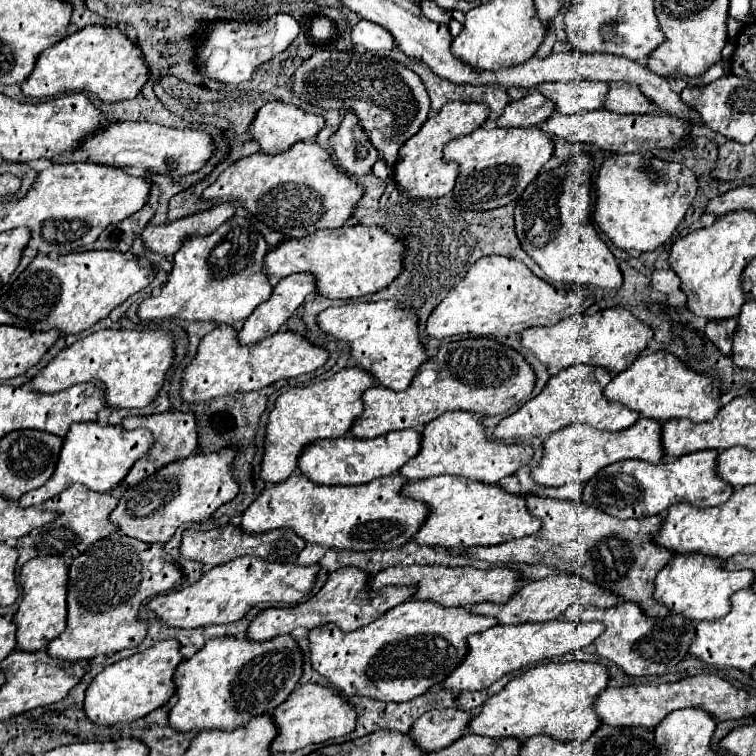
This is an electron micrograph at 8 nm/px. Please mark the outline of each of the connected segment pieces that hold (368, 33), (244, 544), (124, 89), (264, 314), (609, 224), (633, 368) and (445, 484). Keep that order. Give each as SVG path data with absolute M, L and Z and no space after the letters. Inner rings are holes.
M359 20L353 30L351 30L351 42L357 48L363 50L391 50L395 46L395 40L389 32L385 32L385 28L381 28L379 24L367 22L367 20Z
M223 526L207 532L197 532L197 530L185 530L183 540L181 540L181 556L185 560L195 560L203 566L219 566L227 564L235 558L241 556L255 556L267 562L281 562L281 564L293 564L295 556L305 548L305 542L293 534L291 530L271 530L269 534L241 534L239 528L233 526Z
M85 26L37 56L33 72L21 84L21 92L29 98L83 92L97 96L105 104L115 104L133 100L147 82L147 72L149 68L141 50L117 28Z
M293 274L277 282L273 286L271 298L259 304L245 320L243 328L237 332L237 340L241 342L241 346L255 344L279 332L279 326L291 318L291 314L303 304L305 296L313 290L315 282L311 274Z
M649 152L607 154L595 178L593 220L621 250L655 250L675 232L695 192L697 178L685 164L665 162Z
M657 350L649 356L639 356L627 370L619 372L603 390L609 402L619 402L643 418L653 418L659 422L687 418L693 422L705 422L713 418L719 410L719 386L721 382L715 378L707 378L703 374L693 372L683 362L679 362L673 354Z
M435 476L429 480L409 482L401 490L403 498L427 504L429 516L415 534L421 546L441 546L447 550L465 550L471 546L503 544L515 538L531 536L541 528L541 520L533 518L519 494L509 494L499 486L473 482L457 476Z

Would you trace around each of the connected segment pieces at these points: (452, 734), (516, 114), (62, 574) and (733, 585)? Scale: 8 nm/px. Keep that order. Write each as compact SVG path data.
M429 710L411 726L409 736L421 748L421 752L435 752L449 744L465 732L465 722L469 722L469 712L463 710Z
M529 92L525 98L517 102L509 102L501 116L497 118L497 126L517 126L517 128L533 128L545 122L553 114L553 106L545 102L545 98L537 92Z
M57 556L33 558L23 564L23 568L19 572L19 582L23 588L23 598L21 598L21 606L17 608L17 612L13 616L13 622L17 626L15 648L25 650L25 652L39 652L39 650L45 650L49 640L57 638L65 630L67 564Z
M685 554L685 558L671 558L667 562L667 566L657 574L653 598L657 602L661 602L663 606L667 606L671 614L679 614L679 616L683 616L687 620L719 620L731 610L729 598L737 590L749 588L751 580L753 580L753 574L749 574L749 570L729 572L729 570L721 568L721 562L713 562L713 558L697 558L697 554Z

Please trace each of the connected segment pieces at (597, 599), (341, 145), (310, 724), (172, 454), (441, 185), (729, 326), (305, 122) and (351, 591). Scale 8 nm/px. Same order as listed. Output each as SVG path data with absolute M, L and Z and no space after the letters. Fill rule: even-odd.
M575 574L567 576L549 576L537 582L527 582L521 590L513 594L513 598L505 604L473 604L469 608L471 614L481 614L481 616L493 616L497 624L527 624L527 622L547 622L555 620L561 612L565 612L571 604L581 602L583 606L599 606L599 608L609 608L617 602L613 594L607 594L605 590L593 586L591 582L585 582L581 578L575 578Z
M345 114L339 130L329 138L337 164L355 178L361 178L371 172L373 164L379 160L377 150L369 146L369 138L365 138L361 126L357 126L357 118L353 114Z
M303 684L297 686L289 698L277 706L271 714L273 724L277 726L277 736L271 740L269 750L271 752L295 752L299 748L305 748L307 744L319 744L329 738L345 736L353 732L355 728L355 710L341 700L331 688L319 686L319 684Z
M161 412L161 414L153 414L153 416L127 416L121 426L125 430L137 430L137 428L151 430L153 446L145 456L141 456L131 466L131 470L127 472L123 482L117 486L119 490L127 490L131 486L137 486L141 480L153 476L163 466L167 466L171 462L177 462L181 458L187 458L189 454L193 454L193 450L197 450L197 430L195 430L195 418L193 418L191 412Z
M449 102L445 104L437 116L431 116L421 130L411 136L401 148L399 158L393 168L393 176L397 186L411 198L441 198L449 194L455 186L457 178L457 164L445 164L443 162L443 148L447 142L467 136L475 128L479 128L489 114L489 108L485 104L477 102Z
M735 318L725 320L725 322L707 322L705 338L709 342L713 342L721 350L723 356L731 356L733 354L731 340L733 340L733 334L735 334L735 326L737 326Z
M275 100L275 102L267 102L265 106L259 108L253 122L249 124L249 134L259 144L263 154L279 154L279 152L285 152L293 142L315 138L321 128L323 128L321 116L303 112L291 104L283 104L283 102Z
M341 568L329 574L323 588L309 598L307 602L301 602L291 608L265 608L261 610L247 628L247 638L253 642L265 642L281 634L291 634L295 628L317 628L325 624L337 624L343 632L359 630L367 624L371 624L379 614L385 614L393 606L405 602L409 598L409 590L393 590L391 586L385 586L385 590L365 590L367 574L357 568Z

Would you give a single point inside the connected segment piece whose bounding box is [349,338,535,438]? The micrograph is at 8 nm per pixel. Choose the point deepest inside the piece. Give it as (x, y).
(477, 375)

